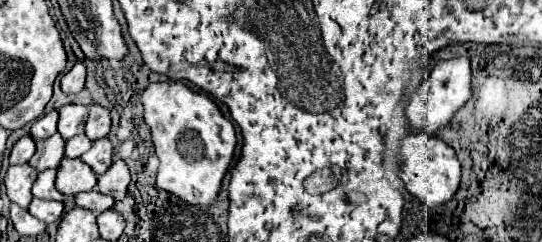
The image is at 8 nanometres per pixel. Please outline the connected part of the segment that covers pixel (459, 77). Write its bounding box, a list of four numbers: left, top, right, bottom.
[405,55,471,135]

